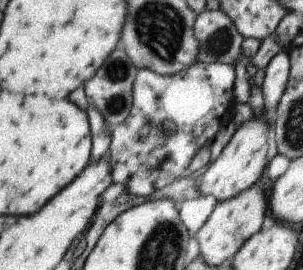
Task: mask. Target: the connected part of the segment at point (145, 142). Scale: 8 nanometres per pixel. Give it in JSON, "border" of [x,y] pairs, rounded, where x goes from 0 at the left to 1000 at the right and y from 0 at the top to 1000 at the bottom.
{"border":[[[650,230],[620,259],[574,281],[531,278],[525,267],[472,252],[452,263],[442,307],[442,393],[426,433],[366,489],[370,519],[360,596],[380,678],[413,681],[429,711],[485,737],[538,704],[604,648],[663,544],[693,537],[749,452],[769,444],[779,378],[772,322],[779,244],[762,237]]]}

